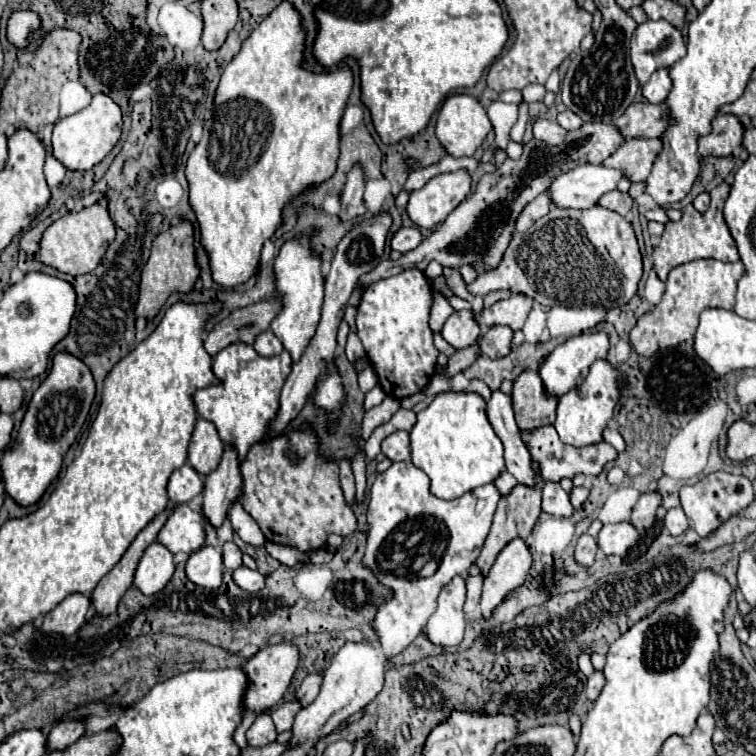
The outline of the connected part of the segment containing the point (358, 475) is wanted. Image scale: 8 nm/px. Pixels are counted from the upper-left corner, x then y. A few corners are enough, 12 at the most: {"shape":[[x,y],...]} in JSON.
{"shape":[[363,453],[353,459],[357,501],[365,493],[365,461]]}

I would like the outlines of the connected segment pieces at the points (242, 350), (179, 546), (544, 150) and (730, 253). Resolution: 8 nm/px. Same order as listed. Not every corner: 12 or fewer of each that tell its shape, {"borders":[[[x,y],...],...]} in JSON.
{"borders":[[[219,351],[195,393],[239,465],[267,433],[291,357]],[[177,505],[157,539],[171,553],[205,543],[203,515]],[[583,123],[561,145],[529,141],[485,173],[421,245],[381,261],[367,287],[405,269],[495,269],[519,211],[559,175],[625,143]],[[727,183],[711,189],[711,205],[681,209],[653,249],[661,281],[673,267],[711,257],[739,261],[723,219]]]}

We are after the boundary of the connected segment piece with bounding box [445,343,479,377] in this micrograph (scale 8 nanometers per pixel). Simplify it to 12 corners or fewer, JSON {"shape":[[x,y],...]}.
{"shape":[[479,343],[449,357],[447,377],[465,371],[479,355]]}

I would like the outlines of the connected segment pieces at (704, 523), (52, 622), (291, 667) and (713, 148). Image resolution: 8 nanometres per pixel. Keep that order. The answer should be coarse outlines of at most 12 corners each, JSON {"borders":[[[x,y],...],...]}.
{"borders":[[[709,473],[681,489],[701,537],[755,499],[751,479]],[[69,595],[45,615],[41,631],[73,635],[91,595]],[[271,639],[245,663],[245,707],[275,707],[287,691],[299,649]],[[717,115],[699,137],[699,155],[727,157],[743,141],[735,115]]]}

